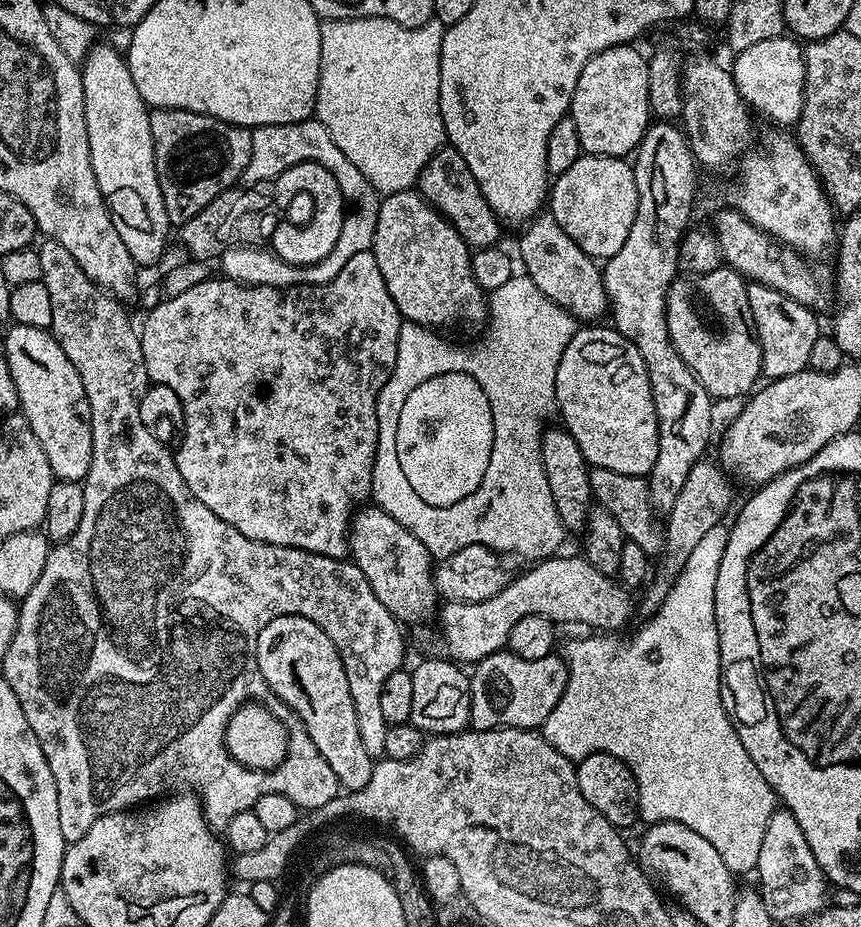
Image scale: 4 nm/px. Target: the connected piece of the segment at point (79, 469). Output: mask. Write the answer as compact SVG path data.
M12 324L9 329L2 340L2 347L6 350L10 378L14 378L19 411L26 422L30 422L30 430L34 430L34 438L38 438L42 451L46 454L46 462L50 462L53 477L57 481L83 482L88 477L92 457L92 411L86 398L86 390L82 386L82 378L78 378L78 370L72 365L70 358L66 358L62 346L58 346L49 329L21 324Z

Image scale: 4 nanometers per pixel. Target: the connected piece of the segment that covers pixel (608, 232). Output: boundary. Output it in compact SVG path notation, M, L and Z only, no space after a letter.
M581 154L578 158L578 162L574 162L574 166L570 166L570 170L566 170L566 174L555 177L555 179L551 181L550 213L554 220L558 222L558 226L560 226L586 254L593 258L607 258L618 254L618 250L622 250L622 246L626 242L626 237L630 234L630 226L634 226L634 214L638 214L638 182L634 178L632 164L622 156L589 156L587 154Z

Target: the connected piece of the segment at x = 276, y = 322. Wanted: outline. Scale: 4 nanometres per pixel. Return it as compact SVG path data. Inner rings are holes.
M371 250L363 252L362 254L354 254L354 258L350 258L350 262L346 262L346 266L342 266L342 270L338 270L338 274L334 279L325 284L298 284L291 288L275 288L269 284L240 284L236 280L229 280L227 278L219 279L220 280L218 280L218 278L211 278L200 282L198 285L191 287L190 290L178 294L177 297L167 297L167 299L163 301L165 304L154 305L153 308L149 310L148 317L144 320L144 328L141 327L139 329L142 358L144 359L149 381L153 384L170 386L170 390L174 390L174 394L178 394L178 402L184 411L184 419L182 421L184 437L180 440L180 449L175 449L174 452L176 465L178 466L178 474L182 474L182 482L186 482L190 494L194 494L194 498L198 498L198 502L202 502L202 506L206 506L206 510L218 514L218 518L222 518L222 522L234 526L234 530L238 530L238 534L246 534L246 538L257 540L263 544L301 548L307 552L322 554L326 558L343 560L349 555L348 534L352 517L357 511L358 506L363 505L372 495L372 471L374 470L376 447L378 446L378 410L376 407L378 406L378 398L380 397L382 386L388 381L396 365L398 334L400 333L400 325L402 323L398 306L394 306L394 298L390 298L390 290L386 290L386 282L382 279L382 270L378 270L378 262L374 258L374 254Z

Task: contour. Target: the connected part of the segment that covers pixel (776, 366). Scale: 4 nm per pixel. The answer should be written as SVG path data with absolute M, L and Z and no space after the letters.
M748 284L748 301L752 327L756 329L756 337L762 350L761 373L768 376L769 381L773 381L805 371L810 362L810 350L822 334L822 328L816 321L819 320L817 313L802 306L802 302L794 302L794 298L762 284Z

